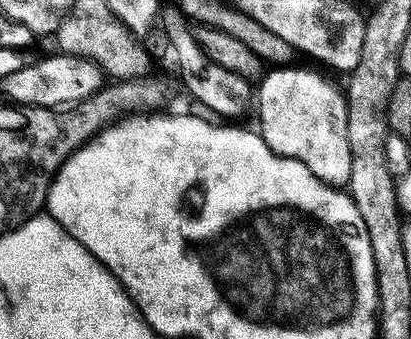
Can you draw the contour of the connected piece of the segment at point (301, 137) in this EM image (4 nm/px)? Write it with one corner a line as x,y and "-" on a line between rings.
280,65
259,80
254,107
260,110
258,133
275,155
297,159
314,177
343,188
350,177
348,100
324,75
308,67

